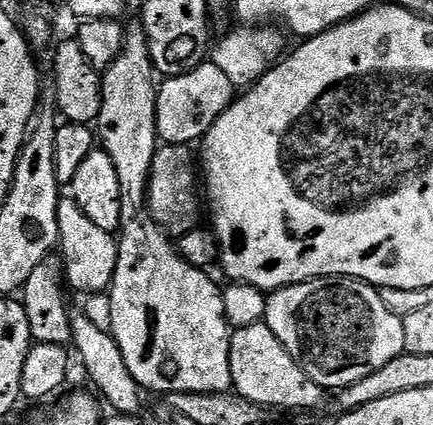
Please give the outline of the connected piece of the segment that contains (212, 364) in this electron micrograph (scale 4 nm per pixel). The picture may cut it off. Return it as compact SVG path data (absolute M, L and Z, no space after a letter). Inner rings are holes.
M133 20L125 26L125 37L119 56L101 74L103 108L95 123L95 138L100 149L111 156L115 172L119 175L119 192L123 196L123 216L117 238L119 260L113 284L107 291L111 331L131 376L135 376L142 391L154 390L157 394L227 394L233 390L229 339L231 327L223 312L222 287L208 278L206 271L188 263L181 255L174 239L162 230L161 225L149 214L147 195L149 173L153 157L159 149L156 130L156 100L159 82L155 77L153 62L149 58L149 45L140 21Z

